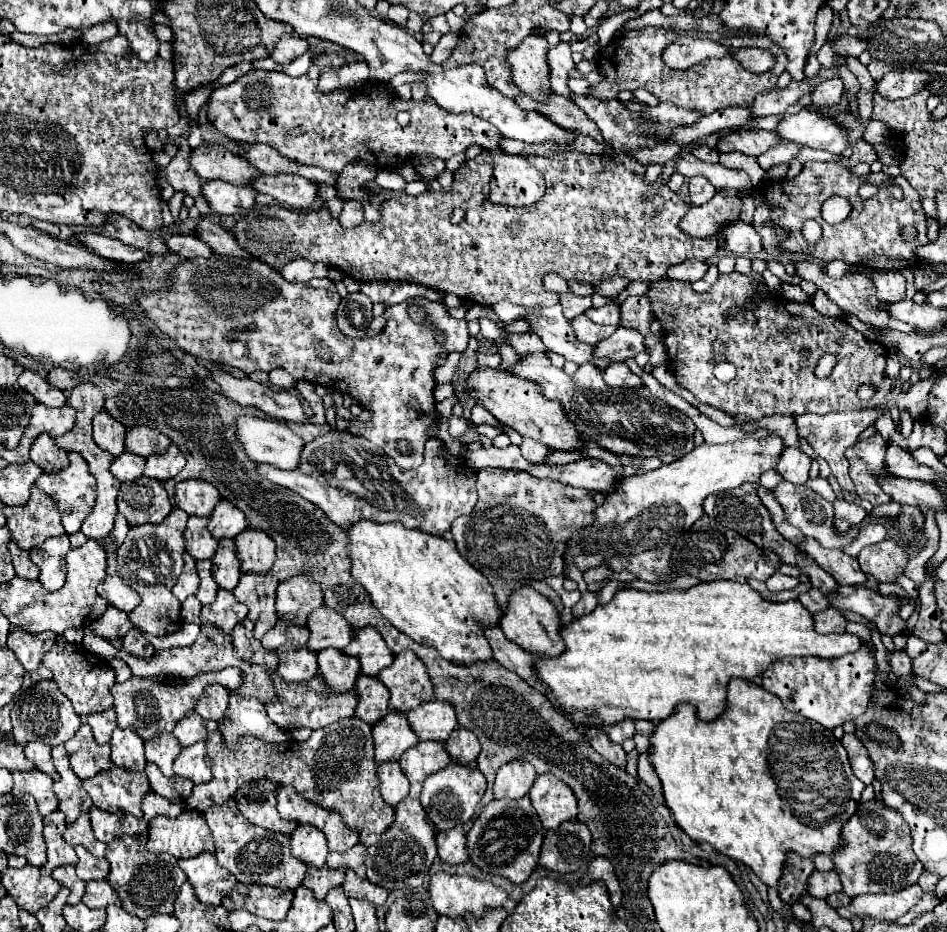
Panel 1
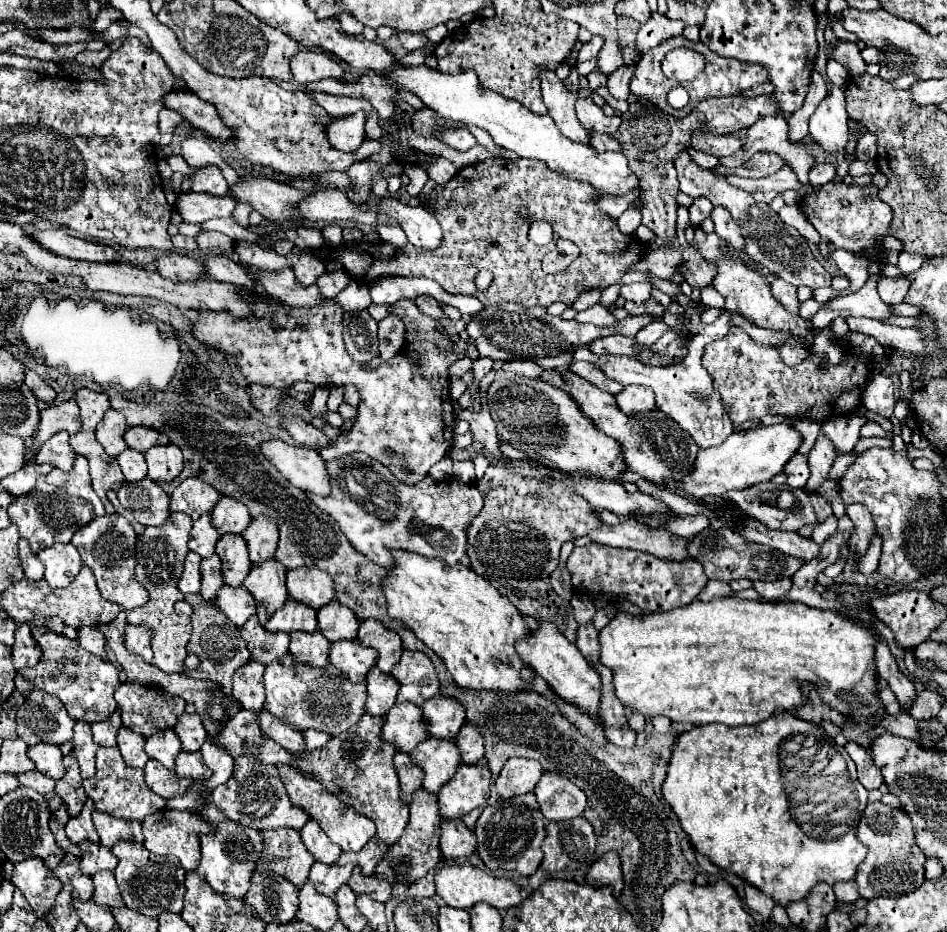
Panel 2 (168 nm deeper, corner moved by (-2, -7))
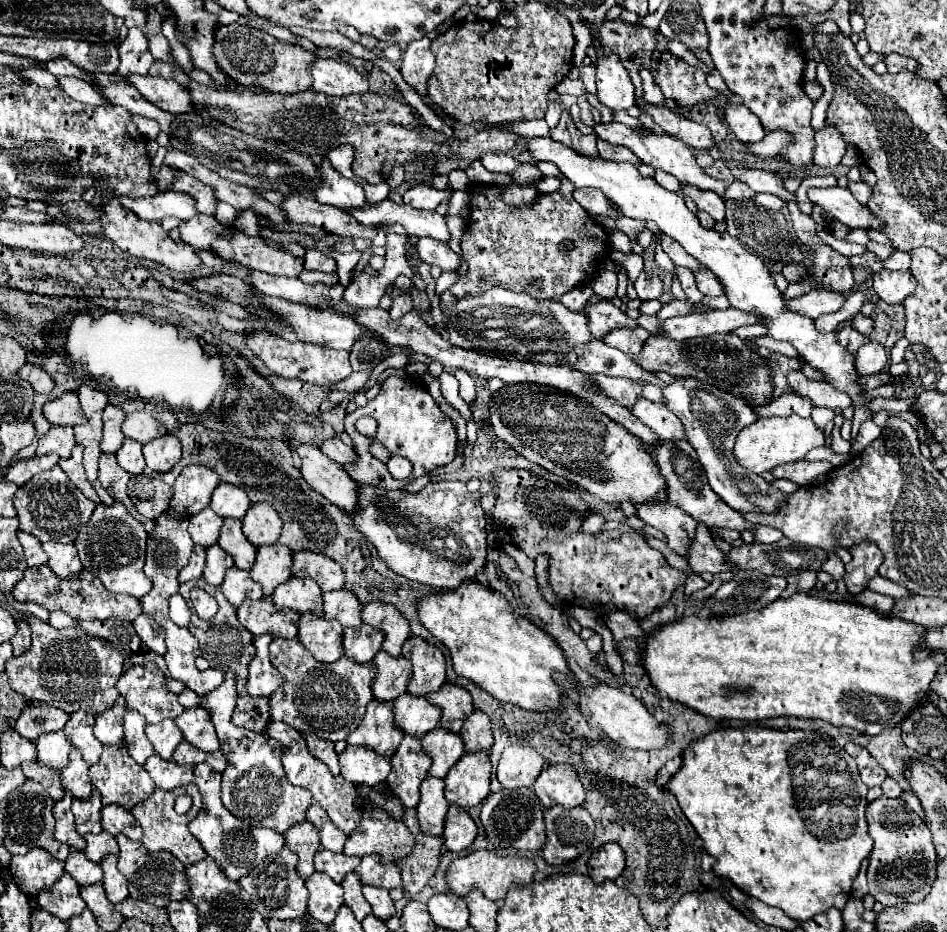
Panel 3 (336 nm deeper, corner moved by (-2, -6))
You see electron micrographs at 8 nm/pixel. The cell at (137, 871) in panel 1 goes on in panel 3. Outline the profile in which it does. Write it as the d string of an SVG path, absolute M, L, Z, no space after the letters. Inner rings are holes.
M116 836L120 846L118 870L128 880L128 890L134 900L150 902L158 908L168 906L174 900L184 900L188 896L188 882L184 874L184 864L170 852L148 852L142 842L132 842L126 836Z

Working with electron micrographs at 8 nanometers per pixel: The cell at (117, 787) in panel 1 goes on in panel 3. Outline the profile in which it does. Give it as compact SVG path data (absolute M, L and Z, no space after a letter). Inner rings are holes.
M124 742L104 746L104 752L102 752L98 764L94 764L90 768L90 780L92 780L92 786L102 794L104 806L106 804L118 804L126 810L132 810L136 804L150 800L150 796L154 794L154 788L156 788L156 784L148 776L148 772L144 770L144 766L136 764L128 756L128 748Z

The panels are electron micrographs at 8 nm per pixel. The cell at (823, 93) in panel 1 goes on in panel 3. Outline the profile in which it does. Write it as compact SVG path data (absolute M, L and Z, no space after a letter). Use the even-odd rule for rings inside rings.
M826 124L822 130L814 130L814 142L814 164L822 168L834 168L840 164L846 152L846 142L834 124Z

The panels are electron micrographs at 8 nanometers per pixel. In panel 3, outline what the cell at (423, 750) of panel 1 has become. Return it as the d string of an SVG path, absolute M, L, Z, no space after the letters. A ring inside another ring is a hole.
M434 728L422 738L424 752L432 758L432 766L428 770L434 778L446 778L448 770L460 760L464 754L464 744L458 734L448 732L444 728Z

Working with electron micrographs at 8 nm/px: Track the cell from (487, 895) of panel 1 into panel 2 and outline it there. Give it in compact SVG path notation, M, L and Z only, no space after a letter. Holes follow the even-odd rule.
M452 865L452 867L442 867L436 873L436 893L446 901L446 905L456 907L456 909L472 909L472 905L484 901L496 909L508 909L520 903L520 887L508 879L492 877L486 871L472 867L472 865Z

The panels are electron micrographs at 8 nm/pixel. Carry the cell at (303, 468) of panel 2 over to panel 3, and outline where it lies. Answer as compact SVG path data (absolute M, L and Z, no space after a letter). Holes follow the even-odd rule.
M300 444L300 460L300 474L314 492L342 510L352 510L356 506L358 484L348 478L340 464L332 462L312 444Z

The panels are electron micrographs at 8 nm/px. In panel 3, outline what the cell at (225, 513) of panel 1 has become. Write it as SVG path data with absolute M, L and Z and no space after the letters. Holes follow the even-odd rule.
M220 484L216 492L212 494L212 504L210 504L218 516L222 518L234 518L240 520L250 508L250 500L244 490L236 488L234 484Z

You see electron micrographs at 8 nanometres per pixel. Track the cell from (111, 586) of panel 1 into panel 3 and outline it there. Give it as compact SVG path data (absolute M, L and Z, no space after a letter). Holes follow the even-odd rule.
M98 504L88 524L78 532L76 548L82 560L82 566L102 580L108 592L114 594L130 594L134 598L142 598L150 592L152 582L144 576L144 550L146 550L146 530L144 526L122 506L102 506Z

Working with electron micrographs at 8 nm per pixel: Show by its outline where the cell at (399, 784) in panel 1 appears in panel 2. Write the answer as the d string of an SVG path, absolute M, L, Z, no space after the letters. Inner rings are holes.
M398 751L394 757L394 765L398 771L398 779L400 779L400 787L402 787L402 801L410 801L412 793L416 789L422 787L422 779L424 779L424 771L410 759L408 753Z

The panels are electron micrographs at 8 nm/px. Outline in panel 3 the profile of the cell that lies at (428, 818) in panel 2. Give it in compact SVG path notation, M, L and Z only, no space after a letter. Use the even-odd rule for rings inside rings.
M428 776L420 784L420 802L416 806L420 832L440 838L446 812L448 812L448 802L444 798L444 782Z

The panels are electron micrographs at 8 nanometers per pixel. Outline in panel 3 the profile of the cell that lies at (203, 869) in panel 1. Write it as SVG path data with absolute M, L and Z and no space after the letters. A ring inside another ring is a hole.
M208 764L194 766L194 784L198 786L202 794L202 808L198 816L190 822L190 832L194 838L200 840L204 852L216 860L218 868L228 876L228 880L238 882L242 876L248 876L250 868L256 868L270 856L276 856L284 840L278 832L272 832L270 828L252 828L244 824L242 820L234 818L220 800L220 774L214 772Z

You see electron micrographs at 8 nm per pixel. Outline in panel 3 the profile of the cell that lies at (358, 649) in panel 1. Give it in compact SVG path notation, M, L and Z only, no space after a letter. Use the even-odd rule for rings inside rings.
M366 604L362 608L362 622L384 632L382 648L390 656L400 656L402 644L410 638L410 626L392 604Z

